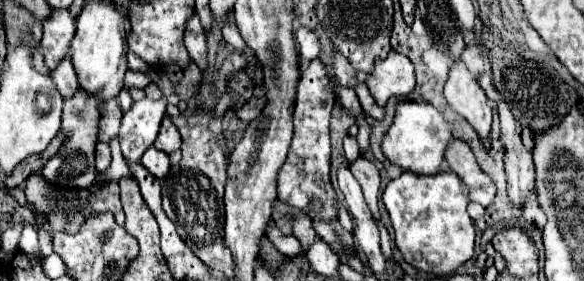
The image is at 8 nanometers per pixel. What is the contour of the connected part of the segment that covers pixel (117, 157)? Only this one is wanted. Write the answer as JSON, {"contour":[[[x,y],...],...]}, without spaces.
{"contour":[[[118,137],[110,141],[110,149],[112,149],[112,165],[108,167],[108,173],[102,173],[98,175],[98,183],[108,183],[108,181],[118,181],[120,177],[130,177],[128,173],[128,163],[124,161],[124,155],[120,151],[120,143],[118,143]]]}

